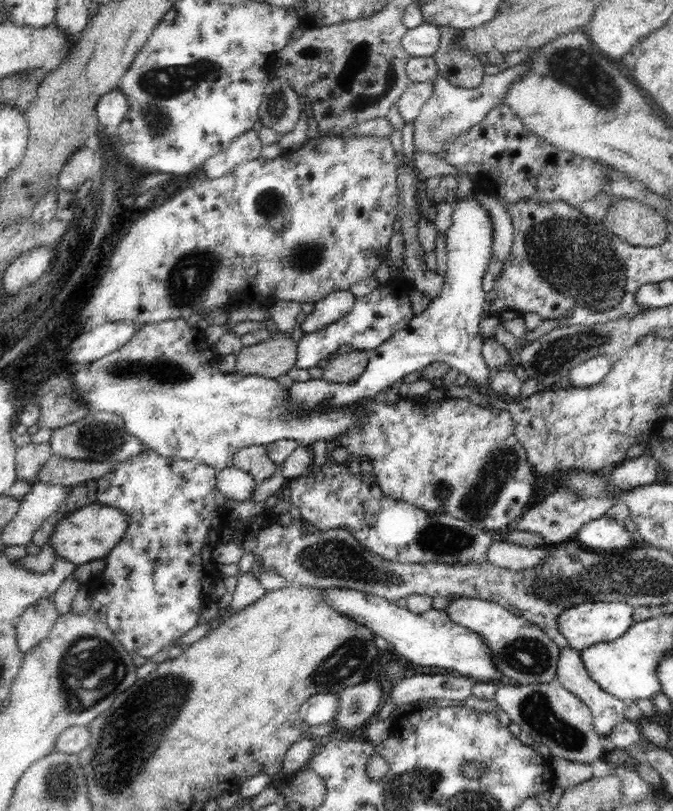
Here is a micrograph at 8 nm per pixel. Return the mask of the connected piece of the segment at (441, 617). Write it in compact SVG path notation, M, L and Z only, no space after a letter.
M322 588L320 595L324 597L326 605L334 611L348 616L348 618L368 627L376 636L396 646L396 654L404 660L410 660L414 666L438 666L456 670L459 675L470 677L477 681L502 680L504 676L497 671L492 659L492 652L485 640L476 632L452 622L446 608L438 610L431 608L426 612L416 614L406 607L397 606L395 601L366 594L351 588Z

